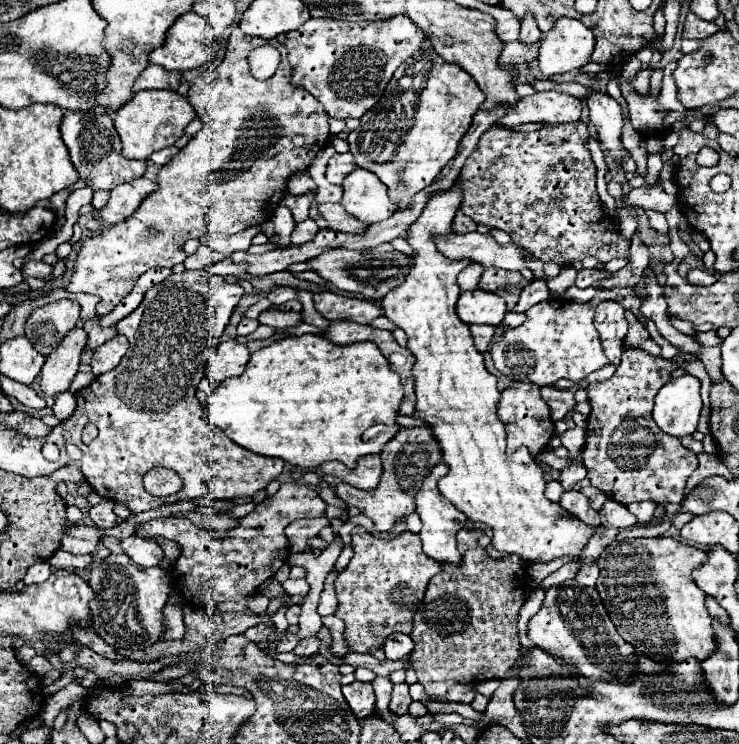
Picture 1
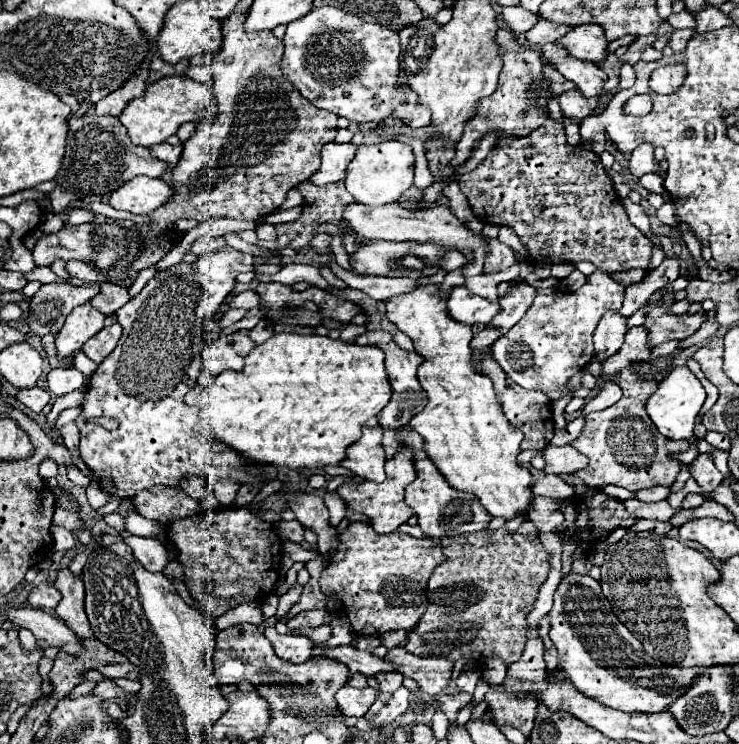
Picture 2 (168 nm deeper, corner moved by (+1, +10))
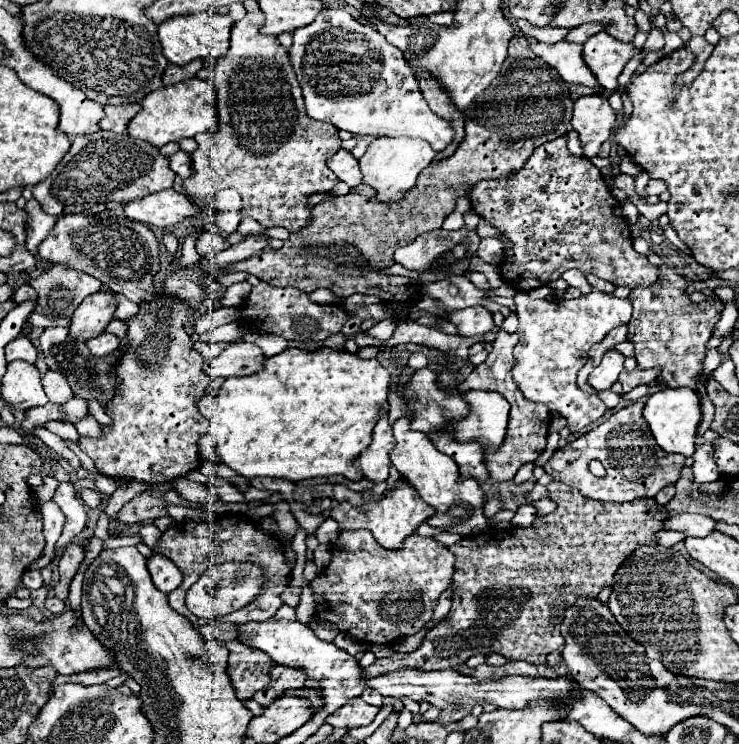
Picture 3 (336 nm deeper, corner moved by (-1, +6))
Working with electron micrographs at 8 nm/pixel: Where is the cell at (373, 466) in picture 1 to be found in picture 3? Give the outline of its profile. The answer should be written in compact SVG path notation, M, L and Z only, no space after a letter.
M382 417L372 433L372 443L354 459L354 465L360 467L362 475L372 483L384 483L388 479L388 467L390 467L390 449L394 445L392 437L392 425L388 423L388 417Z

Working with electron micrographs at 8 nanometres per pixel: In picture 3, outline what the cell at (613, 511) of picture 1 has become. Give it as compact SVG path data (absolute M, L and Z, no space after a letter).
M682 513L672 515L664 521L664 529L674 529L684 535L692 537L706 537L710 531L714 531L714 519L706 515L694 515L694 513Z

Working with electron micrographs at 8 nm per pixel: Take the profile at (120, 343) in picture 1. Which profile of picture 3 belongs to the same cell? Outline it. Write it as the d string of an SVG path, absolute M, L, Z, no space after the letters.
M102 333L100 337L94 337L92 341L88 341L86 345L88 345L88 349L90 349L90 353L92 353L94 357L106 357L106 355L110 355L112 351L118 349L120 339L118 339L116 335L112 335L112 333Z

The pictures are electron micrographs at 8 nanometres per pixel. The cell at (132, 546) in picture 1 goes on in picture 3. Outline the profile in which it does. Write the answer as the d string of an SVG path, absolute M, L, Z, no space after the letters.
M158 553L148 557L148 571L150 571L150 577L152 577L154 585L158 589L162 589L164 593L174 591L182 583L180 569L168 557L162 557Z

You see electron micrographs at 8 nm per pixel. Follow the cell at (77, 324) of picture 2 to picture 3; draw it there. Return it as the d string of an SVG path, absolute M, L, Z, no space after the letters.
M108 291L86 297L70 319L70 337L74 341L88 341L106 331L106 325L112 321L116 311L116 301Z

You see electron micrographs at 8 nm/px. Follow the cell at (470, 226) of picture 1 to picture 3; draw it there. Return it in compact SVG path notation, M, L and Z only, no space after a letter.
M418 77L418 83L420 83L420 89L422 89L424 99L428 101L430 109L438 117L448 121L454 131L454 141L448 145L446 151L436 153L436 157L432 161L432 163L436 163L436 161L450 157L456 151L456 147L460 145L460 141L464 139L464 117L460 117L460 113L456 113L456 109L452 109L452 105L448 105L448 97L444 97L444 93L440 93L440 89L436 89L436 81L428 81L428 77Z

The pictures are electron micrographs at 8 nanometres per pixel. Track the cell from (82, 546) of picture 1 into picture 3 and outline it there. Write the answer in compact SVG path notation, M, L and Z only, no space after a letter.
M46 501L40 505L40 513L44 517L44 537L46 537L46 549L40 557L40 561L36 561L36 565L32 565L32 569L42 569L50 563L50 559L54 559L54 545L64 529L66 517L60 511L60 507L54 501Z

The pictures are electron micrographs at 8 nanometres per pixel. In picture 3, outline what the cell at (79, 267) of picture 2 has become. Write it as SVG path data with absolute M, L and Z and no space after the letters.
M110 291L110 293L118 301L118 307L116 307L116 313L114 313L116 319L122 319L124 321L124 319L128 319L128 317L132 317L132 315L138 313L138 305L136 303L132 303L130 299L126 299L122 293L114 293L114 291Z

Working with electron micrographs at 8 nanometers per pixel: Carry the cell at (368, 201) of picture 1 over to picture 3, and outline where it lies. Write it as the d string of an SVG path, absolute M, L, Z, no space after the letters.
M378 137L370 143L368 151L360 157L360 171L362 171L362 183L376 189L376 201L388 203L388 201L400 201L414 185L418 173L430 165L434 159L434 149L422 141L422 139L390 139L390 137Z

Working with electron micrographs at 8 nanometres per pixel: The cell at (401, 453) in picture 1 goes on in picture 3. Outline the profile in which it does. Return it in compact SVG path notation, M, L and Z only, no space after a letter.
M398 479L396 487L386 491L380 499L366 501L360 507L354 507L354 505L350 505L350 507L352 507L350 513L354 513L354 515L350 515L350 523L352 523L350 527L372 531L374 539L386 549L400 549L402 541L408 535L412 535L416 531L416 527L434 513L434 509L420 499L418 491L406 479Z

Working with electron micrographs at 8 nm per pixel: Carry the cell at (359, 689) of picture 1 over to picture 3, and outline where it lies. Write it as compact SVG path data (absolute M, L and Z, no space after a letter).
M354 697L340 709L336 709L332 715L326 717L326 723L332 727L362 727L370 725L380 709L374 705L368 705L362 701L362 697Z

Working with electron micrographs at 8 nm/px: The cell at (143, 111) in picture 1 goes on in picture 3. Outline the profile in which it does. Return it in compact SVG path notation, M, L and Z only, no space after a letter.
M192 77L176 85L160 87L148 93L142 101L142 109L128 123L128 133L136 139L148 141L154 147L162 147L170 141L180 141L184 137L194 137L202 131L218 129L218 111L216 111L216 93L210 81Z

